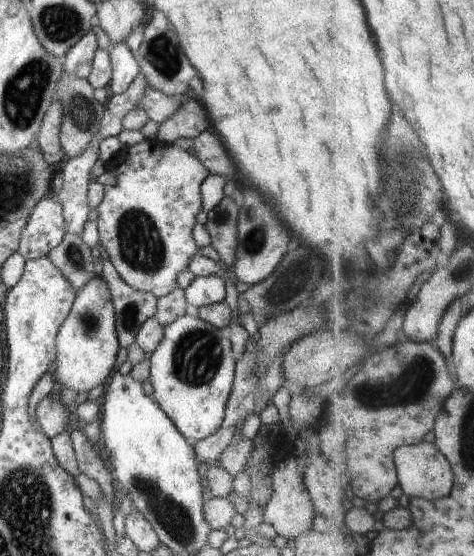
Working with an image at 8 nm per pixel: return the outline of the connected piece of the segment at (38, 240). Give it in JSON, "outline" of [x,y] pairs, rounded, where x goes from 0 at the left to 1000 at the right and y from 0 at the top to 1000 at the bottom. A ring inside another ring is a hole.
{"outline":[[[112,345],[95,351],[65,379],[44,415],[38,455],[57,468],[97,462],[108,448],[129,439],[139,419],[131,374]]]}

